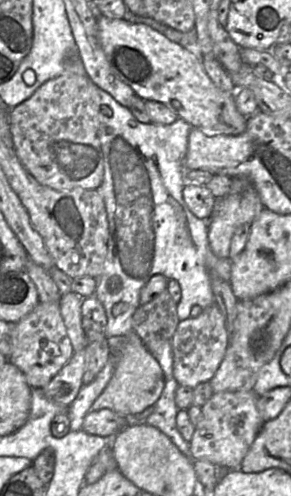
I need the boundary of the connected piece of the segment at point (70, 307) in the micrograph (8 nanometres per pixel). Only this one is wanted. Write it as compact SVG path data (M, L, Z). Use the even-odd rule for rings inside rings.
M72 291L62 295L59 301L61 315L74 352L83 350L88 345L88 340L82 327L81 307L83 299L79 294Z

